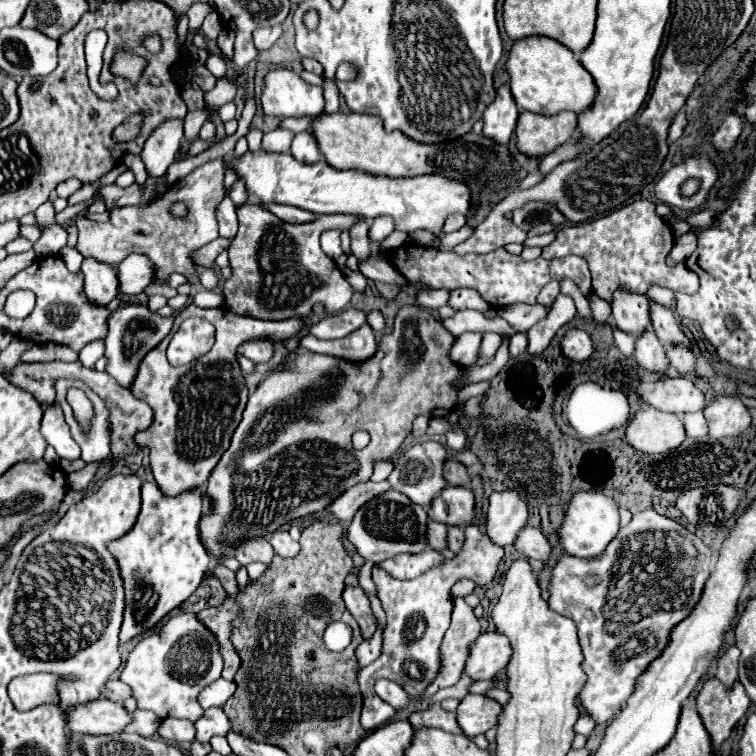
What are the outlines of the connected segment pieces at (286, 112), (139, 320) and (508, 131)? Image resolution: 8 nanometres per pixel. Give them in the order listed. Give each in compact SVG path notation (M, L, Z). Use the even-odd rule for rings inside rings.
M274 67L264 77L262 107L274 117L304 117L324 111L322 87L308 85L300 75L286 67Z
M128 305L114 311L108 319L108 335L106 335L106 357L108 357L108 373L124 387L132 385L132 379L138 371L140 361L146 357L150 349L154 349L172 329L174 317L154 315L150 309Z
M506 83L498 89L496 99L484 111L484 131L482 133L490 137L492 141L506 145L510 141L510 135L514 133L518 115L520 115L520 109Z

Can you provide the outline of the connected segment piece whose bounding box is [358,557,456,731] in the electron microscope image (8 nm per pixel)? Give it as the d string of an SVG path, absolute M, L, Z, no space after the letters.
M456 557L444 561L444 565L430 569L428 573L424 573L420 577L408 579L408 581L394 579L388 571L374 565L372 579L378 587L378 599L382 599L382 607L388 617L388 625L384 631L384 647L382 647L380 659L376 659L368 667L364 667L358 677L362 695L364 695L364 707L362 707L360 721L366 731L378 729L380 725L388 723L396 713L396 709L392 709L388 703L384 703L376 695L374 683L378 679L392 679L392 681L400 683L414 697L420 697L426 691L426 687L436 679L436 675L440 671L440 643L444 639L444 633L450 625L450 615L452 615L450 589L456 583Z

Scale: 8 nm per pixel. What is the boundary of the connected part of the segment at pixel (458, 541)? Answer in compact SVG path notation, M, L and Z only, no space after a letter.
M450 527L448 529L448 543L450 543L450 551L458 553L460 547L464 545L464 529L462 527Z

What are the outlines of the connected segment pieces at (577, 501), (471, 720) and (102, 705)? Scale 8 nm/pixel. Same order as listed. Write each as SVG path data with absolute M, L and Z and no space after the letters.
M576 493L566 507L566 517L560 527L560 545L568 555L598 557L620 529L618 503L602 493Z
M466 695L458 707L458 723L464 735L474 737L498 725L502 705L488 695Z
M100 699L74 707L68 715L68 729L82 735L114 735L122 733L128 721L132 721L132 717L122 705Z

